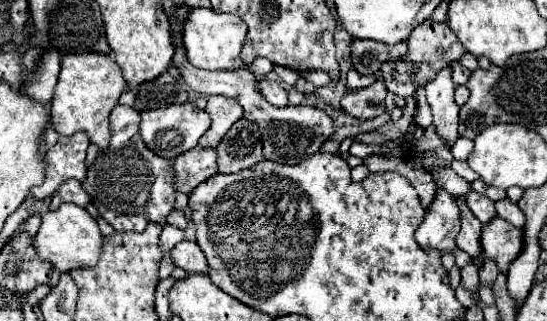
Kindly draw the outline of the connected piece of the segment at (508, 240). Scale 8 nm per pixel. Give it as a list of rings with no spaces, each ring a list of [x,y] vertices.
[[[495,217],[481,231],[481,255],[471,263],[479,261],[495,261],[501,273],[507,273],[509,263],[521,253],[523,247],[523,231],[513,227],[511,223]]]

